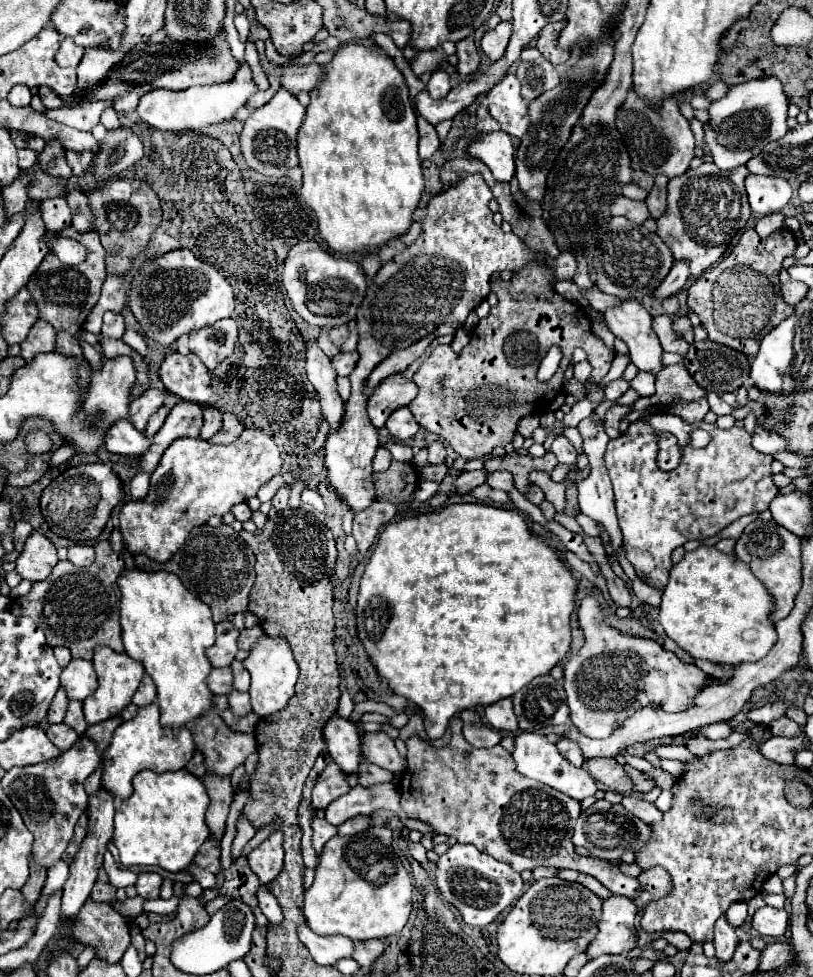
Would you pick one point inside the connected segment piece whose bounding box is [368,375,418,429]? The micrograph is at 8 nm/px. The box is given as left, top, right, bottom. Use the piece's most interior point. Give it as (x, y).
(394, 392)

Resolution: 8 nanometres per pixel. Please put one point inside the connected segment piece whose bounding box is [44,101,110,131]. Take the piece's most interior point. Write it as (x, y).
(84, 117)

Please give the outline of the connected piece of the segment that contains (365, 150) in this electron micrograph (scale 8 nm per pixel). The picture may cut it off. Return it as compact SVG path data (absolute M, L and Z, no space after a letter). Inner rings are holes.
M348 43L344 47L338 47L334 51L334 57L330 63L324 65L324 75L320 77L318 85L310 91L310 103L306 107L306 117L304 123L298 131L298 159L300 167L304 169L304 183L302 183L302 197L304 201L314 209L318 217L318 227L320 227L320 237L340 253L350 253L350 251L374 251L382 245L386 245L390 239L398 239L402 233L408 231L412 225L412 213L420 201L420 195L424 191L424 177L422 177L422 163L418 157L418 129L416 129L416 113L410 103L410 93L404 75L396 69L392 57L378 49L378 47L364 47L358 43Z

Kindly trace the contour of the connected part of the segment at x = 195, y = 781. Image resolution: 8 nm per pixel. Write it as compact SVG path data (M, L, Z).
M186 769L172 773L140 771L134 779L134 793L118 803L114 815L114 845L120 851L122 865L158 865L166 871L186 869L200 845L210 835L204 813L208 793L204 783Z

